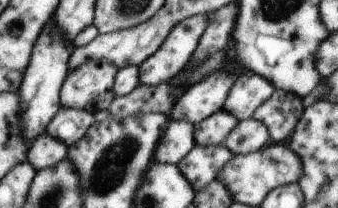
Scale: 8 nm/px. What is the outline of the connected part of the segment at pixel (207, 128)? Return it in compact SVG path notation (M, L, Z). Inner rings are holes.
M219 110L194 126L194 140L198 146L224 145L229 132L234 130L239 120L228 111Z

